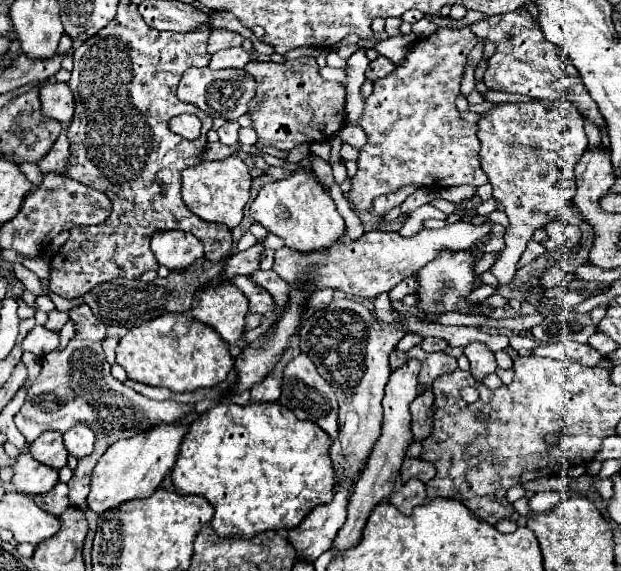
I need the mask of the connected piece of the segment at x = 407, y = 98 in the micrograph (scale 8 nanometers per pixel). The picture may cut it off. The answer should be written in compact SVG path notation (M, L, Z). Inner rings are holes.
M439 26L427 38L419 38L411 52L405 56L403 64L399 64L393 74L379 78L373 84L373 94L365 102L365 112L359 120L359 126L367 134L367 144L361 148L357 158L357 174L351 178L351 190L347 198L353 208L369 210L373 200L381 194L397 192L403 186L421 186L421 188L451 188L461 184L483 186L487 184L487 174L479 164L479 138L477 124L469 124L461 118L455 100L459 96L461 78L467 66L467 56L477 46L479 38L469 30L469 26L447 28Z

